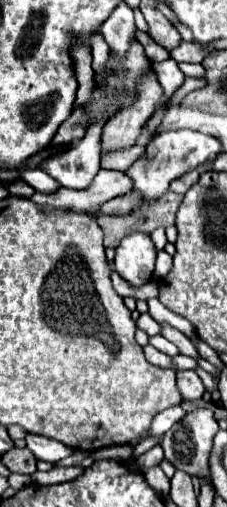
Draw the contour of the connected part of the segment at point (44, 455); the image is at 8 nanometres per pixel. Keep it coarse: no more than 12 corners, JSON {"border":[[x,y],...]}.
{"border":[[27,434],[27,448],[37,456],[55,464],[73,454],[65,444],[45,436]]}

